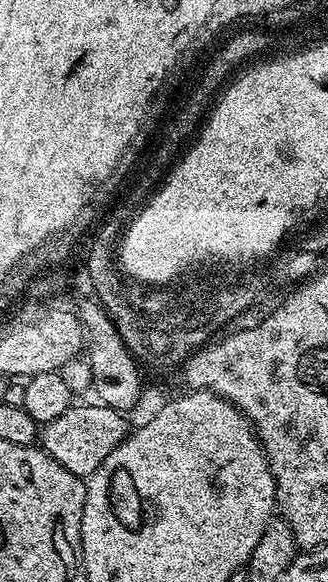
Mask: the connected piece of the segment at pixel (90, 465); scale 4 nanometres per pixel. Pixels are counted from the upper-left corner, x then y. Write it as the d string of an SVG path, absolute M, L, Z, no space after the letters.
M91 401L87 407L71 407L56 421L45 424L40 431L40 446L46 454L52 456L64 469L71 471L73 475L88 477L120 445L128 438L128 426L126 427L127 416L123 412L103 407L97 402Z

